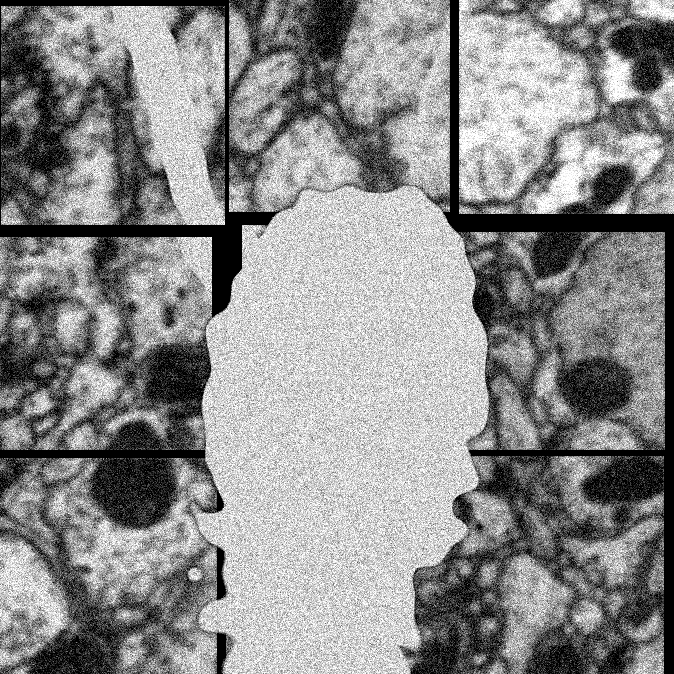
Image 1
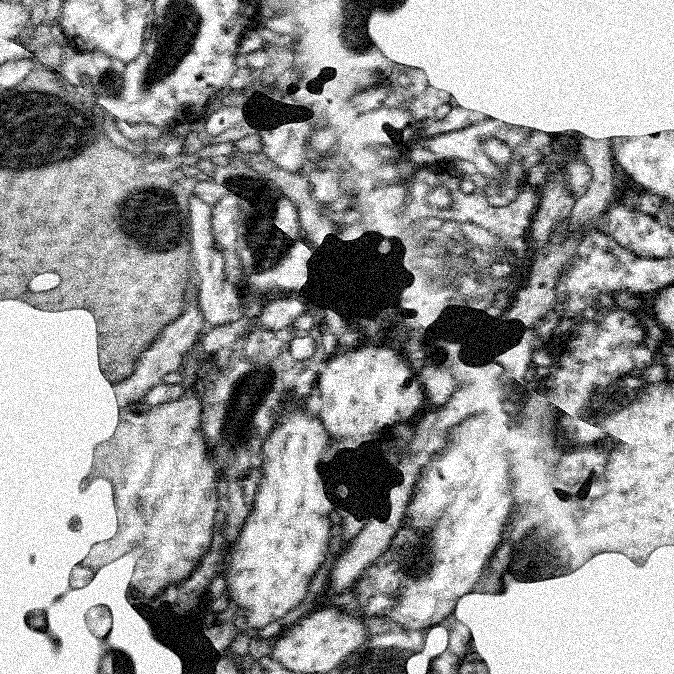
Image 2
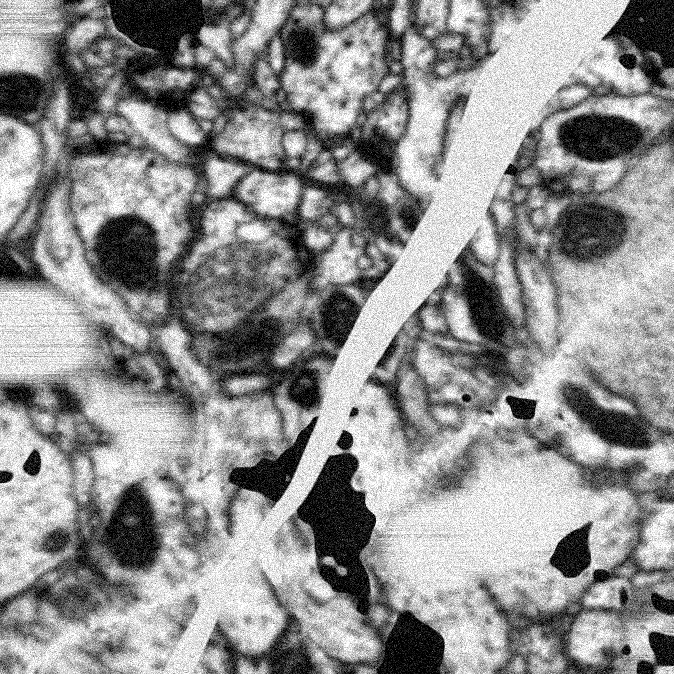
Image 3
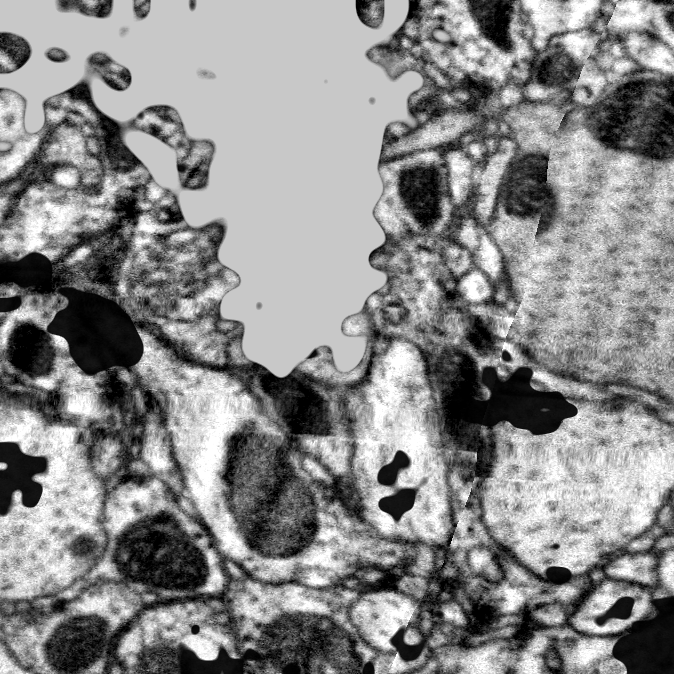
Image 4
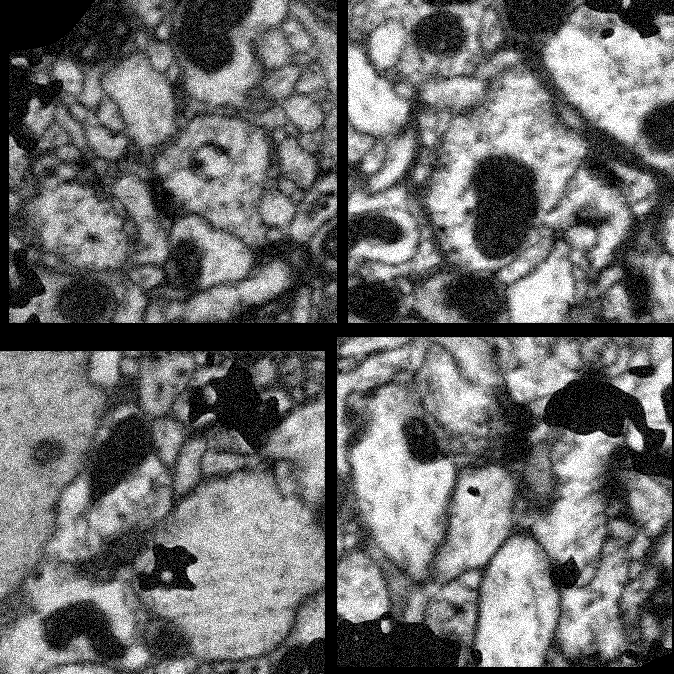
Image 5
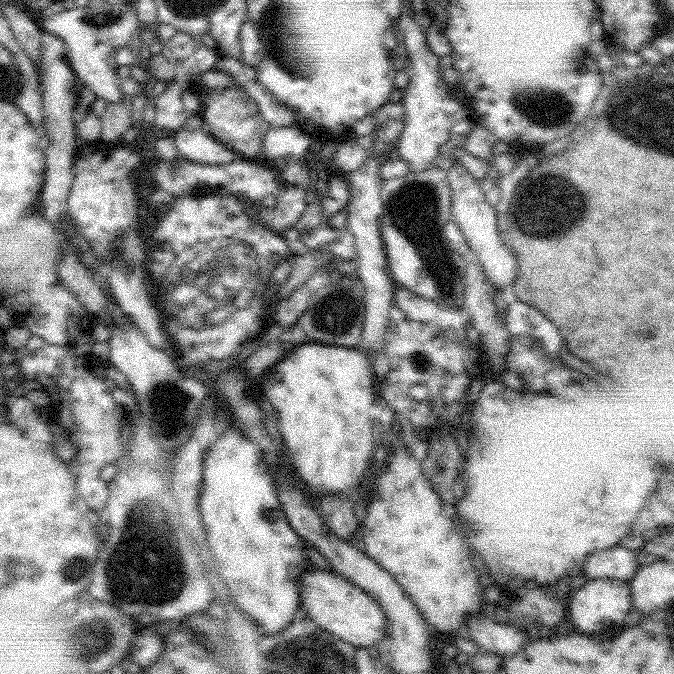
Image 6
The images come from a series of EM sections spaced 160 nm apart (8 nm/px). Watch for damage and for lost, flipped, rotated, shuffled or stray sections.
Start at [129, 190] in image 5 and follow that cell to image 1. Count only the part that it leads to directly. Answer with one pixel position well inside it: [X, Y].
[518, 434]

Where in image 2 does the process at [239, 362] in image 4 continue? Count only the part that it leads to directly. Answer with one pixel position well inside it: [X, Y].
[438, 385]

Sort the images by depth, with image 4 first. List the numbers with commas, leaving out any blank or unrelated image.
4, 2, 6, 3, 1, 5

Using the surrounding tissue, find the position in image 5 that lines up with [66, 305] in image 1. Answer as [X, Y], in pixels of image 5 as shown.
[573, 362]

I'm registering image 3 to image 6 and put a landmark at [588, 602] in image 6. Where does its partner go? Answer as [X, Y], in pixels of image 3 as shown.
[592, 626]

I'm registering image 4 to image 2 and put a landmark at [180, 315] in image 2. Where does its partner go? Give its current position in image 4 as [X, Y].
[515, 284]

